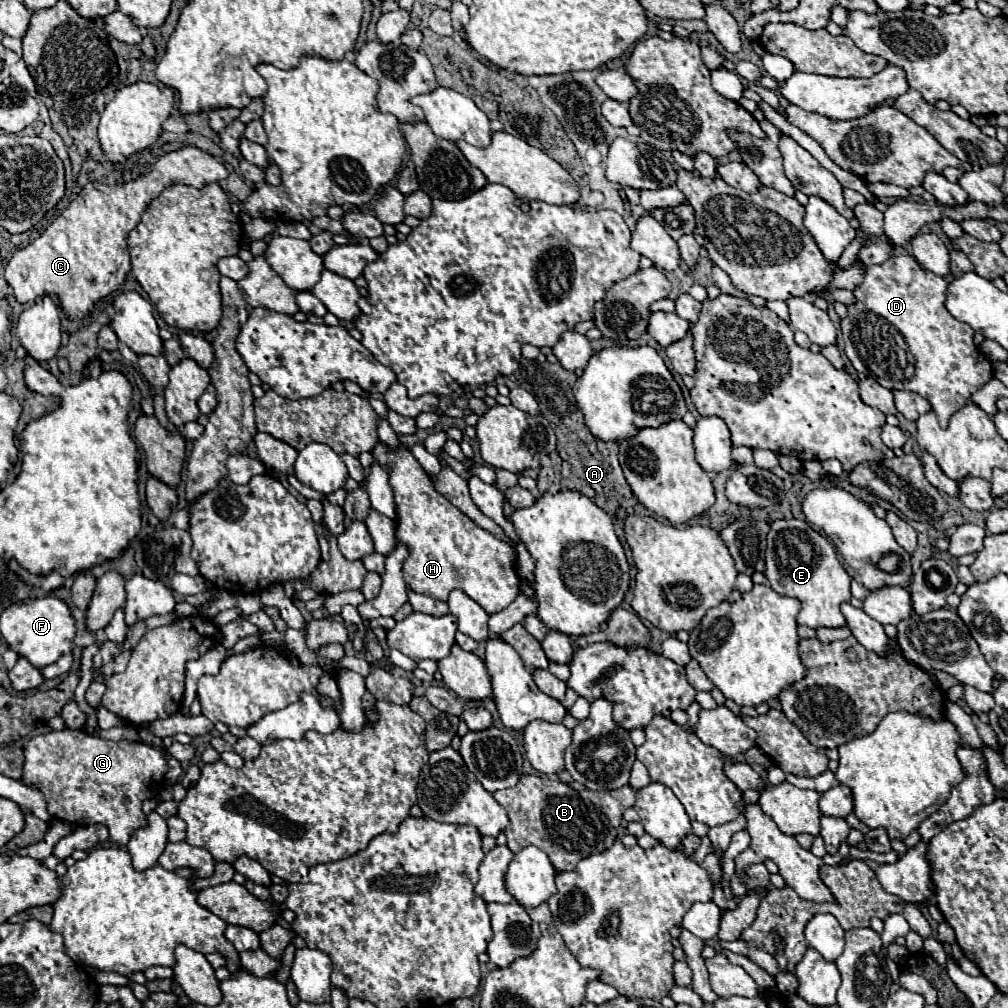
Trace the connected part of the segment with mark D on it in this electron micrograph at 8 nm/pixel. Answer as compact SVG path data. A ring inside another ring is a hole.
M894 255L882 265L860 263L860 267L864 269L864 279L854 289L856 303L846 305L848 315L840 321L850 363L858 373L876 379L882 387L906 389L922 395L930 401L942 427L946 427L950 415L960 407L968 405L968 397L992 379L992 363L982 359L980 351L972 341L974 329L954 319L944 307L946 279L934 275L932 271L924 271L912 255Z

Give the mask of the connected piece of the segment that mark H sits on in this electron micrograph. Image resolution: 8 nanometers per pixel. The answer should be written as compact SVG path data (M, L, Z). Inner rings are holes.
M378 443L372 455L390 473L396 501L396 541L408 547L408 557L402 565L408 587L442 601L446 601L450 591L458 587L490 615L506 609L520 593L514 547L492 537L488 531L478 529L442 493L438 493L432 477L420 467L408 449L392 451ZM454 569L458 569L458 575L454 575Z

